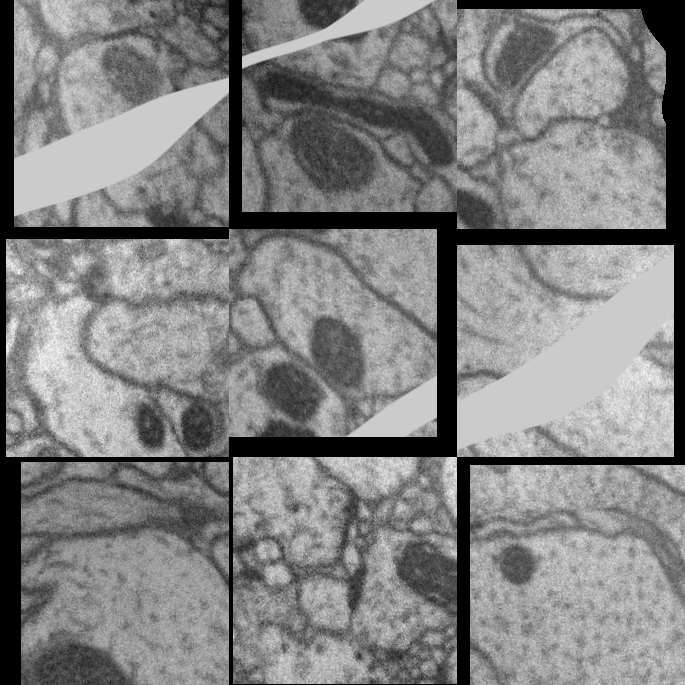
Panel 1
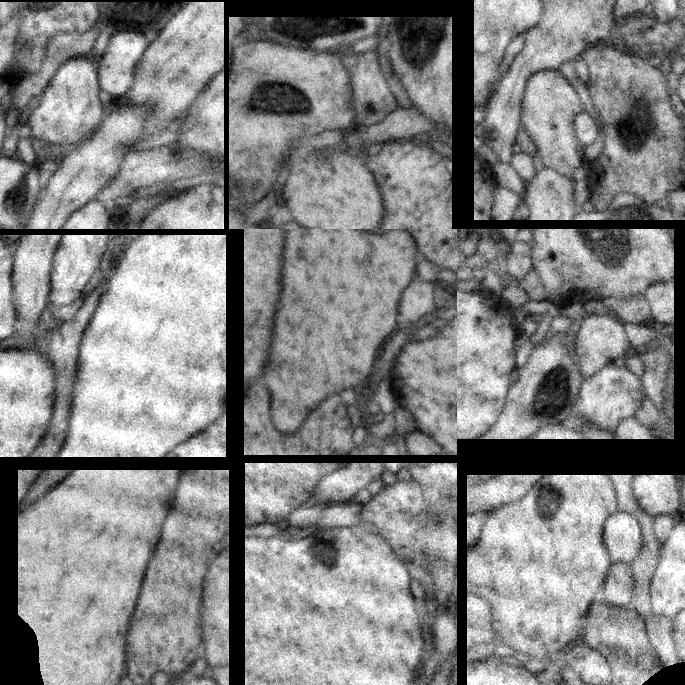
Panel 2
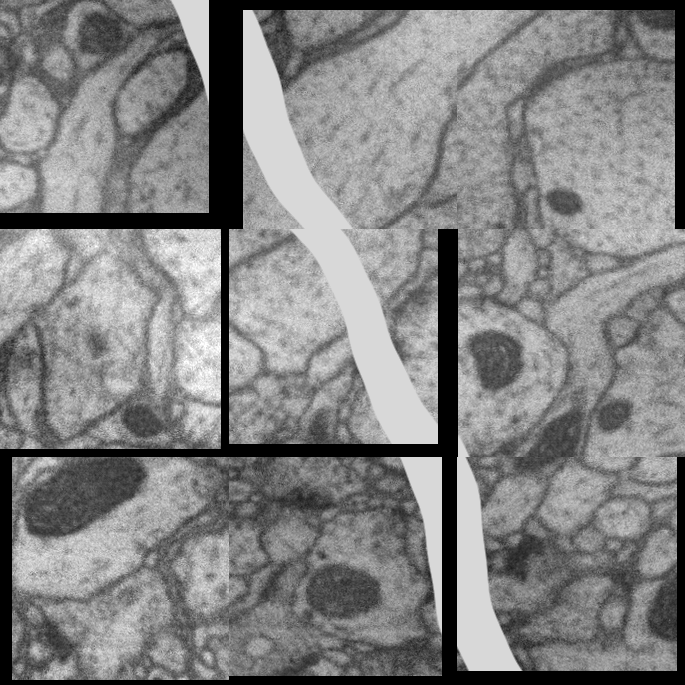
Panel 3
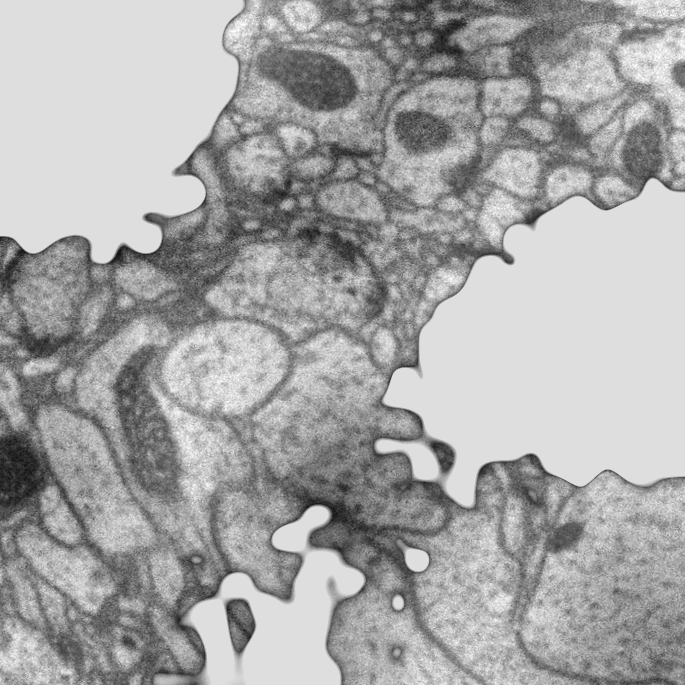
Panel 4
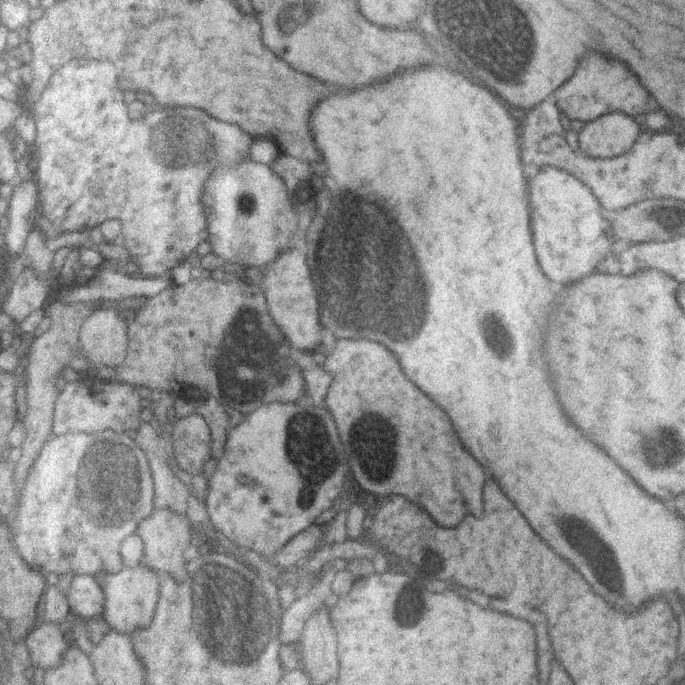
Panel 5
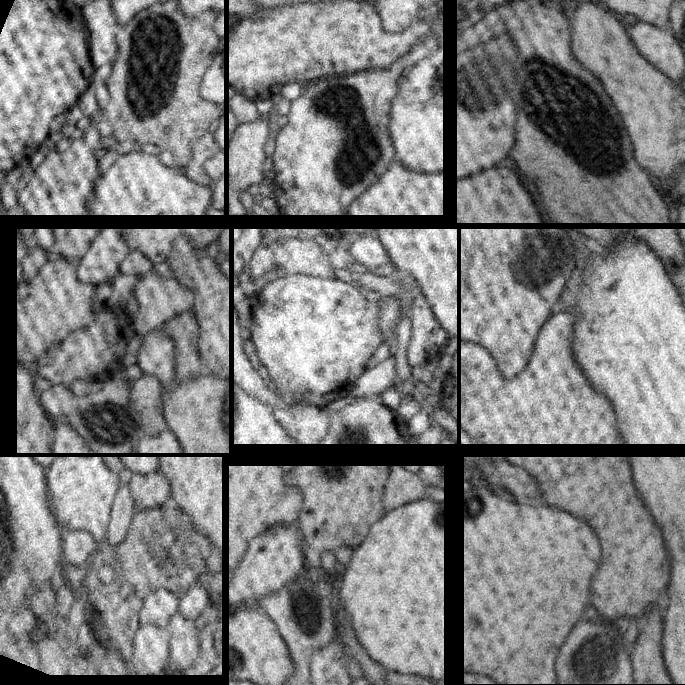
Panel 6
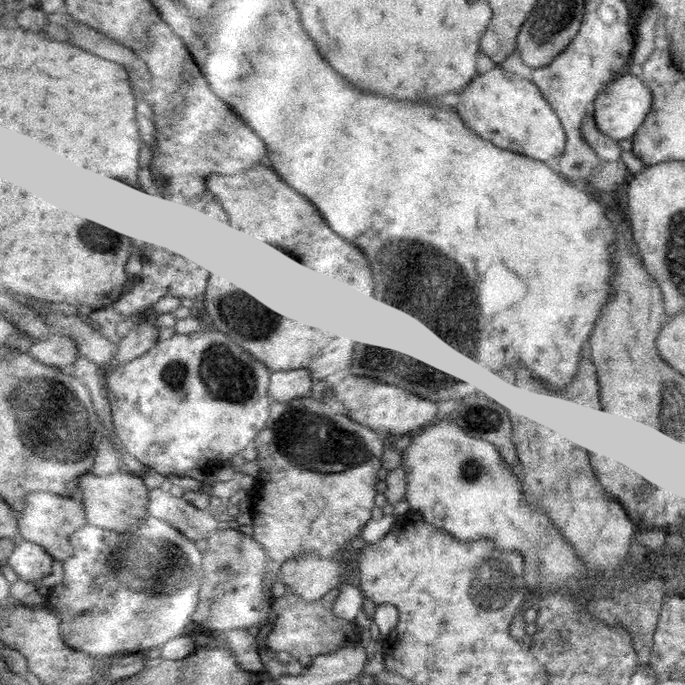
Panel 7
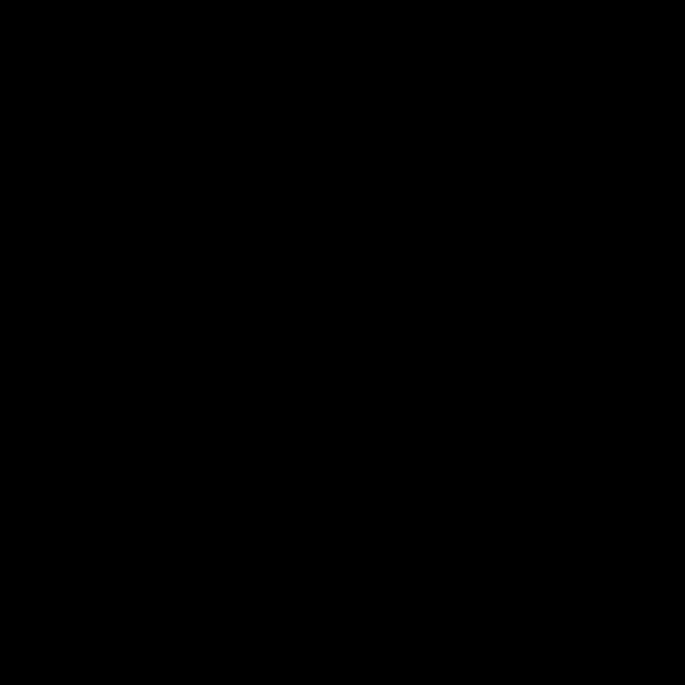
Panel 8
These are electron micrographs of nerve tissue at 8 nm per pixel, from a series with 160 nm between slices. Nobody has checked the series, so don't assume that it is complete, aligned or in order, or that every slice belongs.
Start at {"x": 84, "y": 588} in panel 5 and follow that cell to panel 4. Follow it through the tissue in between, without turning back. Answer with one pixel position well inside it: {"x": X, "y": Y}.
{"x": 620, "y": 195}

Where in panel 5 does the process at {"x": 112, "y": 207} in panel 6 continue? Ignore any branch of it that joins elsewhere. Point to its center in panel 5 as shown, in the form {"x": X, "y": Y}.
{"x": 88, "y": 406}

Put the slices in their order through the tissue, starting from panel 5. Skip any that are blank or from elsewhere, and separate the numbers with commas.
5, 7, 1, 3, 2, 4, 6

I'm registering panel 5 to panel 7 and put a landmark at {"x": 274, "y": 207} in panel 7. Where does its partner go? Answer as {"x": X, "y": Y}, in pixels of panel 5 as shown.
{"x": 435, "y": 444}

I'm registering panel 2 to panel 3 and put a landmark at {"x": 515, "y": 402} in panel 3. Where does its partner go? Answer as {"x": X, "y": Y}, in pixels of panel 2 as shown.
{"x": 478, "y": 394}

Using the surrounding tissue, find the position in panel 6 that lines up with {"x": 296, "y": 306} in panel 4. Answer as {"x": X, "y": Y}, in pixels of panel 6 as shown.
{"x": 351, "y": 162}

